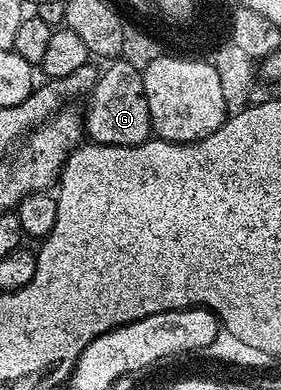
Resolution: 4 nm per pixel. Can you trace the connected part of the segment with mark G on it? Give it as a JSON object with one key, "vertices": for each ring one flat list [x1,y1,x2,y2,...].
{"vertices":[[124,60,112,61,108,66,111,67,100,73,94,88,89,91,91,103,87,106,87,114,85,113,86,137,96,146,139,146,142,142,148,141,153,134,149,104,145,100,142,73]]}

